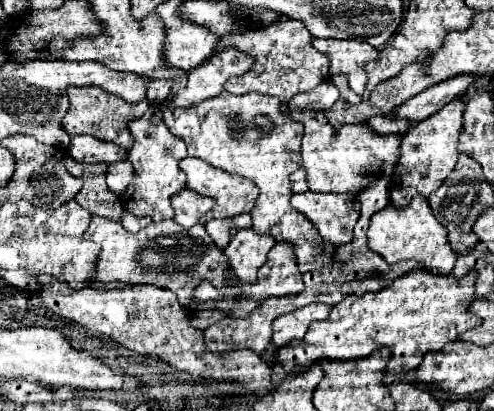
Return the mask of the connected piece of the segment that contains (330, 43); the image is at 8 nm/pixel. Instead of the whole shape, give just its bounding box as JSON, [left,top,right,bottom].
[312,40,380,96]

